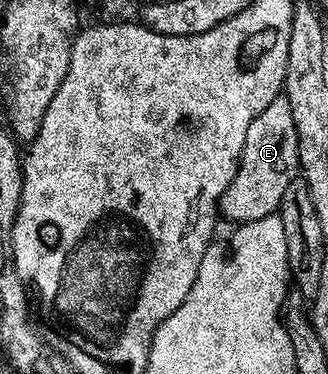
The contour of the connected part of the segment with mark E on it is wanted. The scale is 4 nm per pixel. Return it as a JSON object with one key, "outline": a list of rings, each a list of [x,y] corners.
{"outline":[[[280,97],[269,101],[269,105],[265,105],[257,117],[253,117],[253,125],[249,125],[235,179],[229,189],[225,189],[219,202],[220,216],[224,220],[227,218],[231,225],[238,225],[276,214],[285,197],[285,189],[289,189],[299,174],[297,129],[293,125],[289,101]]]}

